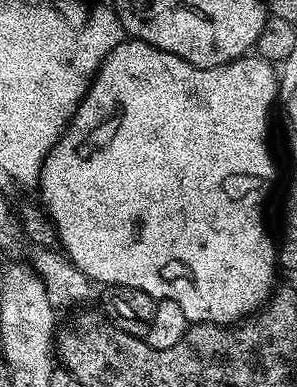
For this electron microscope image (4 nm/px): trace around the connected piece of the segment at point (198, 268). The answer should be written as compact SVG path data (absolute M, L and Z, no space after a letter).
M124 38L109 52L96 71L87 96L80 101L78 111L64 127L59 140L52 145L39 174L38 198L51 226L55 228L58 242L63 242L63 254L77 269L81 269L81 273L87 275L92 284L132 286L133 289L144 290L156 301L177 301L191 325L226 325L254 315L270 299L277 283L277 247L272 236L271 239L267 236L267 227L263 224L263 191L269 190L275 179L275 163L267 148L267 118L271 115L271 106L276 106L278 93L276 68L267 60L259 58L258 54L248 53L242 59L234 59L231 63L216 67L198 67L140 39Z

